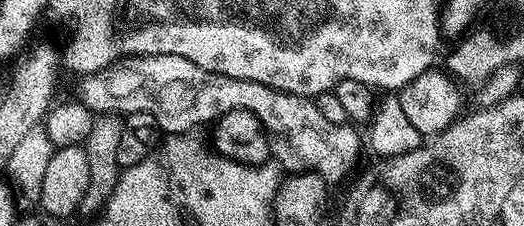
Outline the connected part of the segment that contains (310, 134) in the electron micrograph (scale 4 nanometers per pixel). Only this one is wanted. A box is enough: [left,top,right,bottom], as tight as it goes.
[78,55,360,183]

